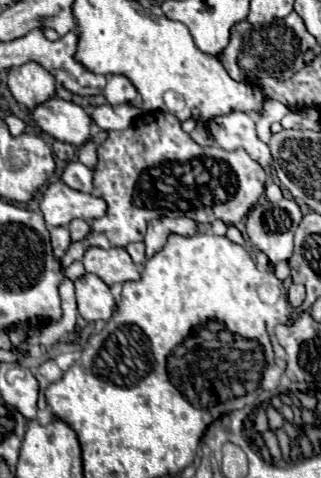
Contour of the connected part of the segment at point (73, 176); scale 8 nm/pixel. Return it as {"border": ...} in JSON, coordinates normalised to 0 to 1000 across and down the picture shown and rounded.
{"border":[[[212,339],[193,364],[193,381],[249,402],[287,402],[287,356],[255,339]]]}

